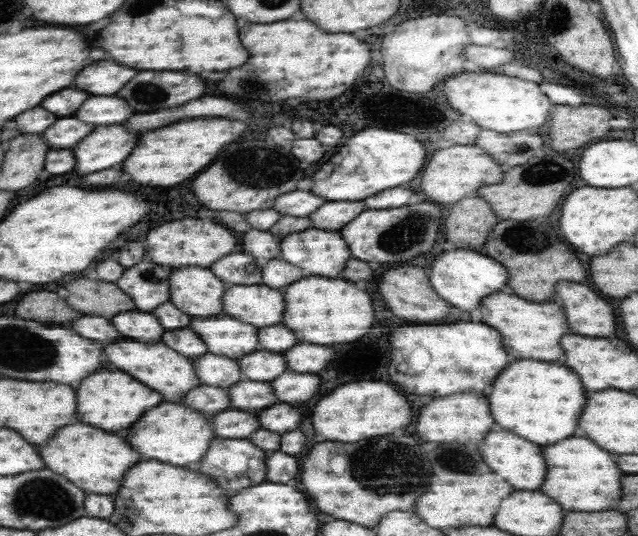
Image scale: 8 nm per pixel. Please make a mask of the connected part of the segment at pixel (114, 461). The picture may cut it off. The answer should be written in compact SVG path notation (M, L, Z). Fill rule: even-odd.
M82 422L62 428L62 432L58 432L58 436L50 440L50 444L40 448L42 448L42 456L46 456L46 464L50 464L50 470L62 472L62 476L70 476L74 484L82 484L86 492L94 492L94 494L118 492L120 480L124 478L126 470L140 460L140 454L124 438L94 428L90 424L86 426Z

